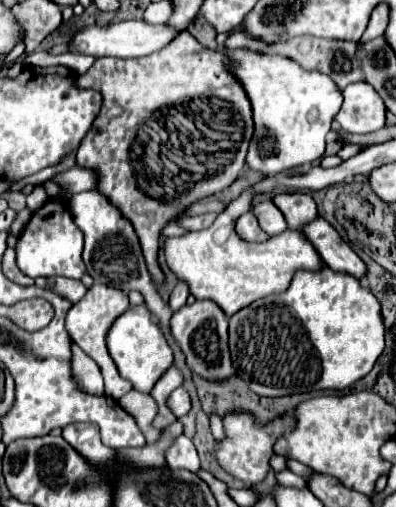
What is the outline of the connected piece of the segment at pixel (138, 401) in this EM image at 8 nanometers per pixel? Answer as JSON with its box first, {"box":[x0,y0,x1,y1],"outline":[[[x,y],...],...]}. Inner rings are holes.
{"box":[119,390,159,442],"outline":[[[131,390],[129,394],[125,394],[119,400],[119,406],[123,406],[123,410],[127,410],[135,418],[135,422],[141,428],[141,432],[145,434],[147,442],[155,442],[159,438],[159,430],[152,426],[152,421],[158,413],[155,398],[151,398],[149,394]]]}

